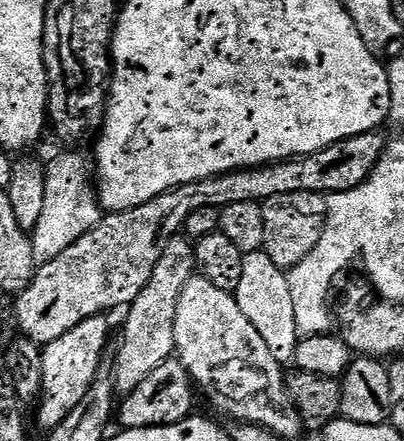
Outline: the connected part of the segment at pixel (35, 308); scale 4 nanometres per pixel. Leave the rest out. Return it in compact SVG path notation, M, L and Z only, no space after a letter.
M381 131L360 133L354 137L343 139L339 143L331 143L325 149L315 151L311 155L293 157L289 161L272 161L270 165L257 165L253 169L236 169L230 173L220 173L214 177L208 177L195 183L187 183L151 199L134 209L128 209L122 213L109 213L102 216L99 224L87 235L83 235L71 247L67 247L59 255L48 258L45 265L33 274L33 281L21 290L17 301L17 325L21 328L20 336L26 341L33 341L42 347L50 345L59 335L65 335L71 327L75 327L83 319L100 317L108 314L108 309L128 307L144 289L144 285L152 277L155 271L158 249L166 232L165 224L176 213L192 215L200 209L212 209L220 211L228 205L235 203L264 203L275 195L295 195L296 193L320 193L328 195L343 193L359 187L360 184L372 175L381 156L385 154L387 137Z

